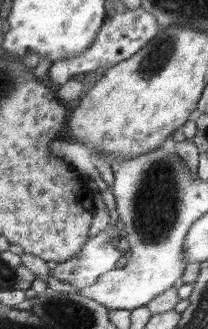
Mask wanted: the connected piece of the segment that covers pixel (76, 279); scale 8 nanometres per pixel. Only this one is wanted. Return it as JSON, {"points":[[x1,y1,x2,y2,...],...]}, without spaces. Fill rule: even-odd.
{"points":[[106,231,88,238,83,248,70,259,60,262,52,271,52,276,62,283,76,286,78,289,93,286,106,272,115,270,117,260,123,254,117,249,116,237]]}

